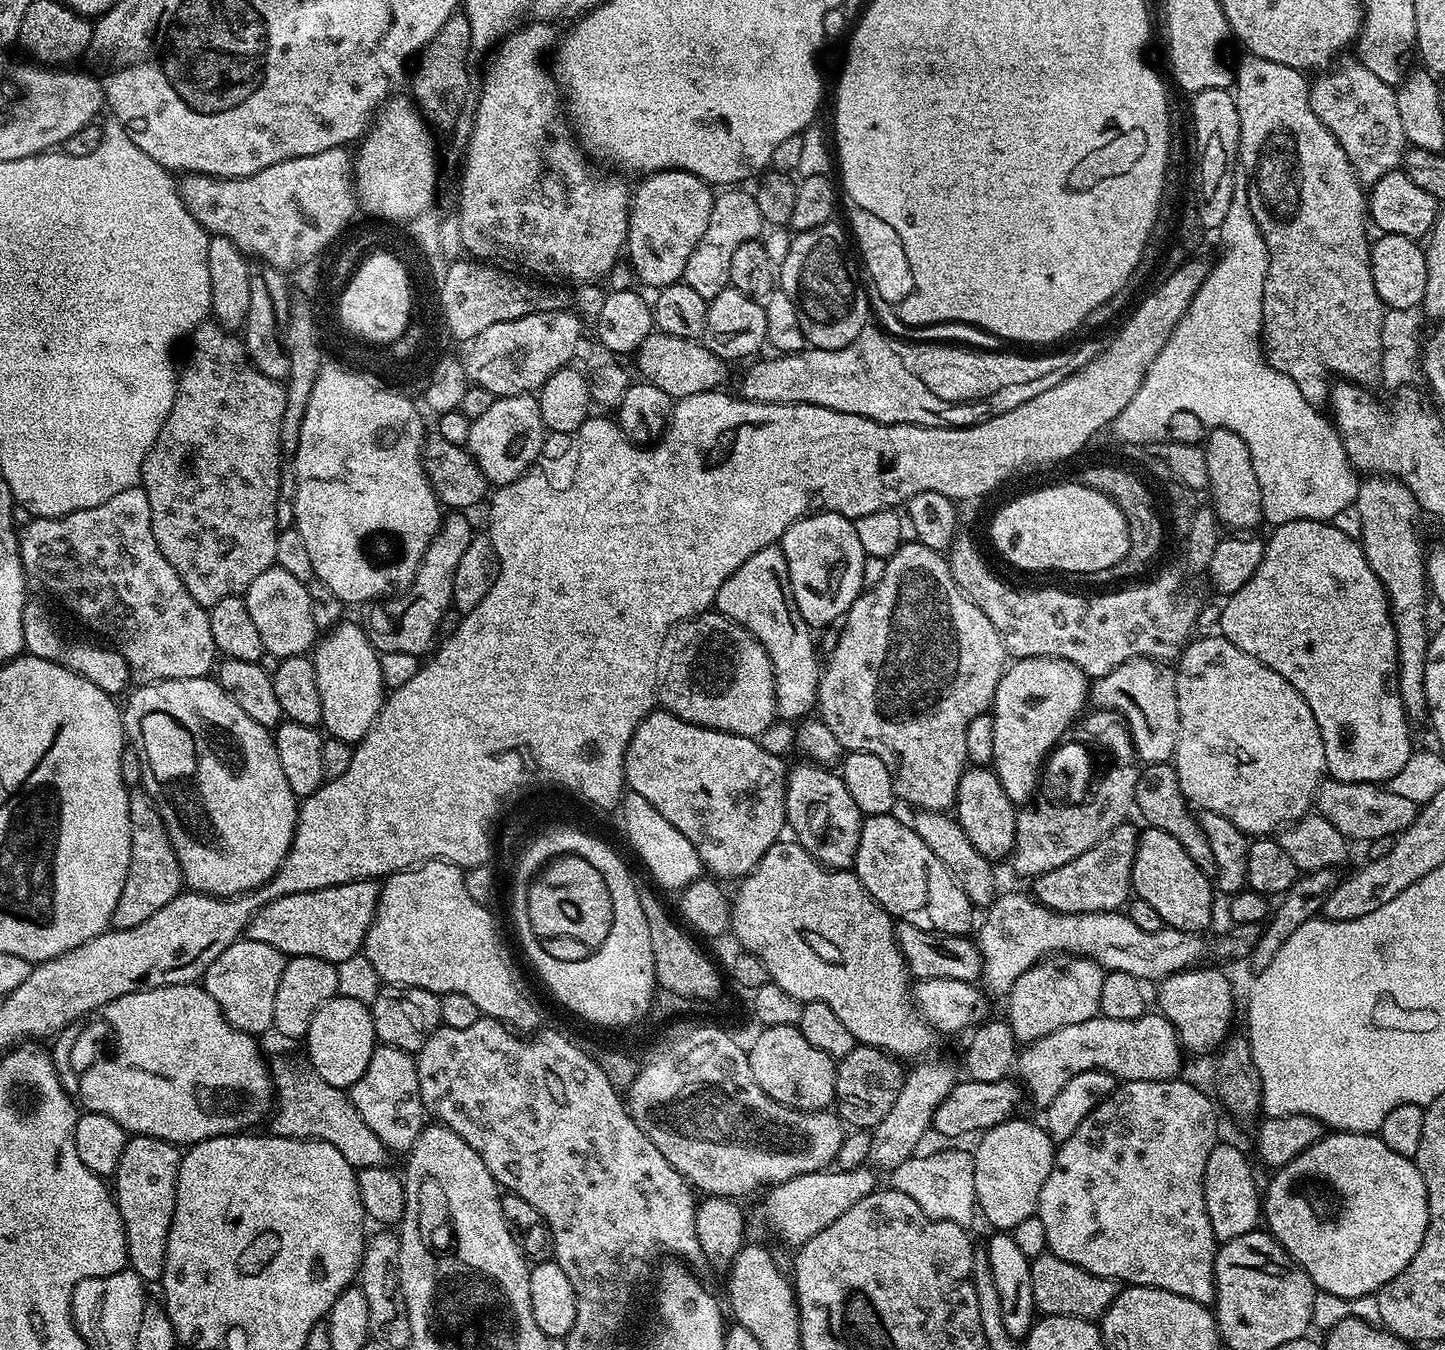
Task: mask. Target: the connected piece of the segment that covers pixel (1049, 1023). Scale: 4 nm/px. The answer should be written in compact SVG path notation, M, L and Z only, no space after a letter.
M1045 956L1039 964L1026 970L1026 974L1014 982L1007 994L1006 1019L1012 1027L1014 1038L1021 1045L1027 1046L1038 1038L1046 1038L1046 1034L1054 1034L1054 1030L1062 1030L1062 1026L1074 1026L1074 1022L1086 1022L1097 1016L1105 975L1105 969L1084 956Z

